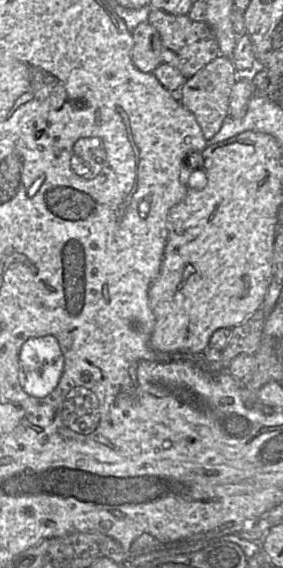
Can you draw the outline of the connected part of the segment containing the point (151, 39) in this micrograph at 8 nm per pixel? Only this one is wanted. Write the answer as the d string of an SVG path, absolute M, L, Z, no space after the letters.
M148 22L139 24L132 32L134 45L131 59L143 73L152 73L161 63L162 43L158 31Z

